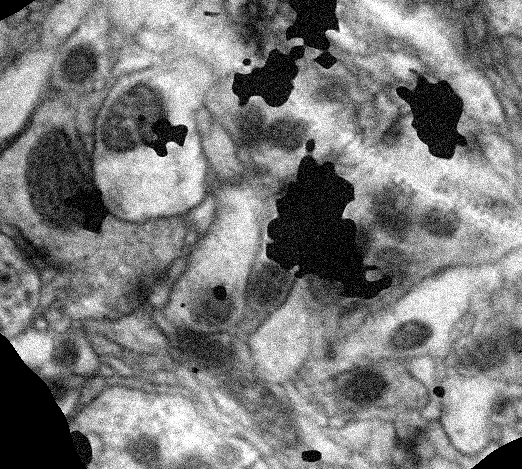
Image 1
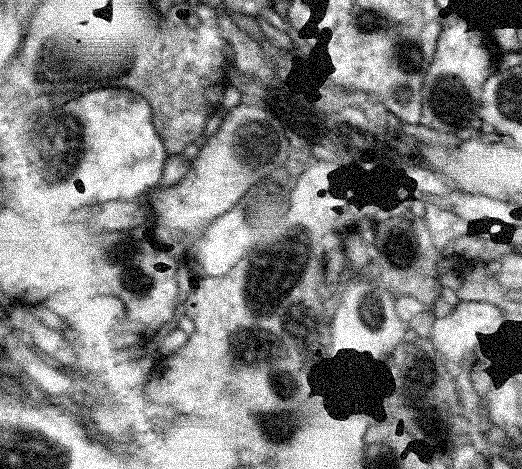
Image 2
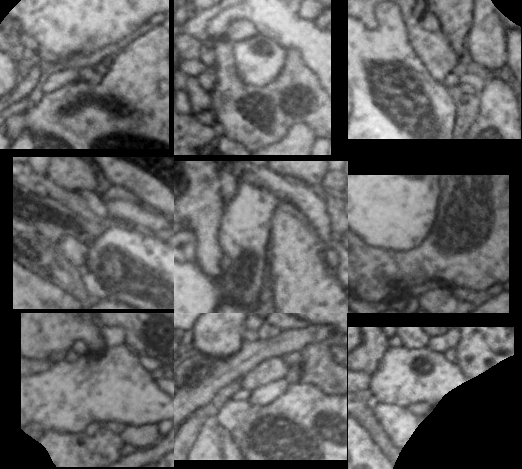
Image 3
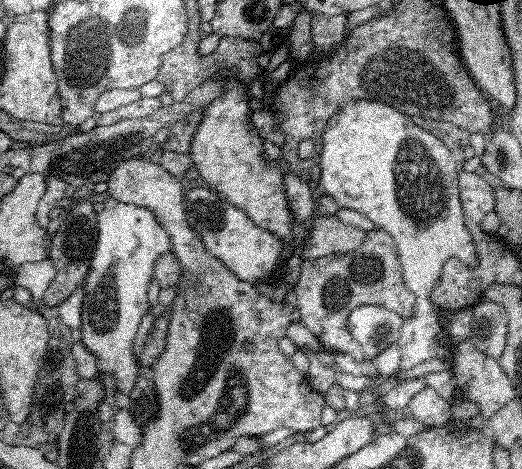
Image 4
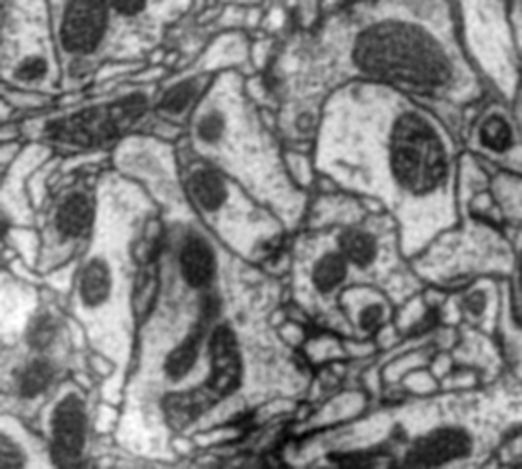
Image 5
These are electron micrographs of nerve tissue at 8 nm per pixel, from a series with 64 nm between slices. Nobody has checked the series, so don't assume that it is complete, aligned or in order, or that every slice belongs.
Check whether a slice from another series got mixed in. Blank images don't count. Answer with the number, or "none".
none

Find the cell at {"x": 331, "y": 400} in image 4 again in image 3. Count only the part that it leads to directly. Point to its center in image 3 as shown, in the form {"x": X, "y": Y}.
{"x": 189, "y": 47}

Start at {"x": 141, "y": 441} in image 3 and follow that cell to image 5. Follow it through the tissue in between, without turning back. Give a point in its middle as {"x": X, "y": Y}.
{"x": 1, "y": 153}

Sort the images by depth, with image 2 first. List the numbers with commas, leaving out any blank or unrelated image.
2, 1, 5, 4, 3

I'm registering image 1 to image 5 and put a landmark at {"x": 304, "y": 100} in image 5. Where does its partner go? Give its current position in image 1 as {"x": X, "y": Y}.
{"x": 145, "y": 242}

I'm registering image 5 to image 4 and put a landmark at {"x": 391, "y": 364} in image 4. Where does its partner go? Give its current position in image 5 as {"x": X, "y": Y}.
{"x": 383, "y": 340}

